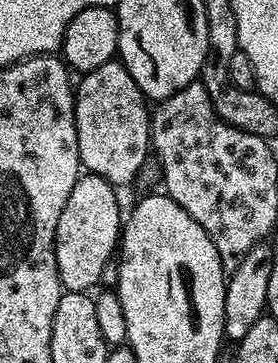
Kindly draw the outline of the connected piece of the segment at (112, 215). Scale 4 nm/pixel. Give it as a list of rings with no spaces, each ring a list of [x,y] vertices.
[[[89,174],[79,175],[60,222],[56,222],[54,253],[63,289],[68,292],[90,292],[99,283],[103,267],[116,252],[120,244],[120,233],[124,223],[124,212],[118,209],[115,185],[104,178]]]

